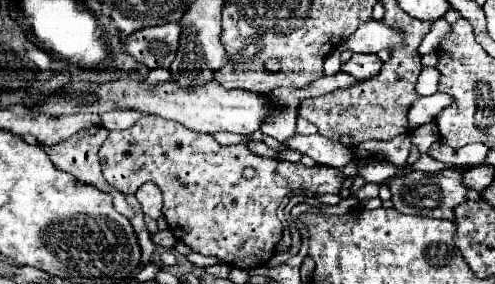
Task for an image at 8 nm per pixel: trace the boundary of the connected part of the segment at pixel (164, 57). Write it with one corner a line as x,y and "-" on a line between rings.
179,23
143,27
123,39
123,51
149,69
169,67
177,53
179,33

